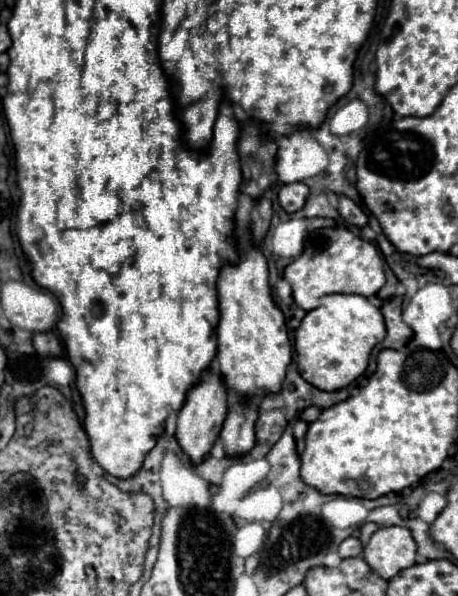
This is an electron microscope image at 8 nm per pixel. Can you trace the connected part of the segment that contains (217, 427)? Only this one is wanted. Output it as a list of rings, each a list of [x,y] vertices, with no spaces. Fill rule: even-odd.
[[[208,370],[202,376],[202,382],[196,384],[188,396],[186,396],[186,404],[182,406],[182,410],[178,412],[178,428],[176,428],[176,440],[182,448],[182,452],[190,458],[192,464],[200,464],[212,450],[214,442],[220,436],[222,430],[222,420],[226,420],[226,412],[228,412],[228,404],[226,404],[226,386],[220,380],[220,376],[216,376],[212,370]]]

